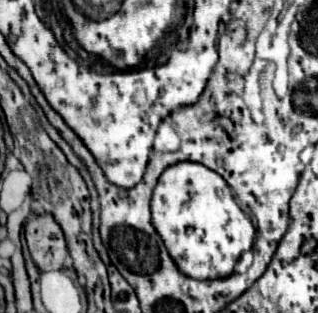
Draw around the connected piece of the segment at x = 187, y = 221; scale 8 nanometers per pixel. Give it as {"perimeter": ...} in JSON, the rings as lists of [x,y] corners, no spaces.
{"perimeter":[[[177,163],[165,169],[151,199],[151,221],[163,237],[179,271],[195,279],[227,277],[243,251],[255,243],[257,229],[239,209],[225,179],[201,163]]]}

